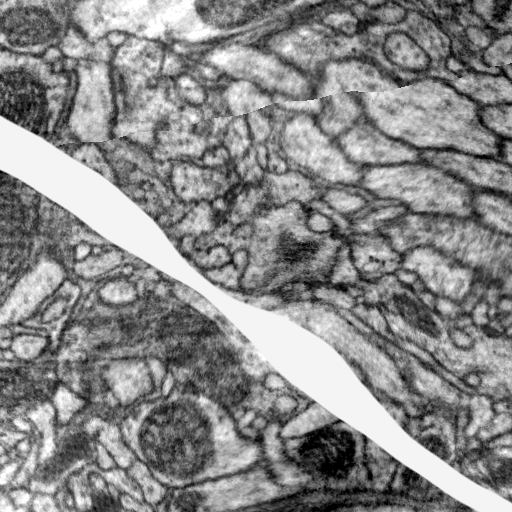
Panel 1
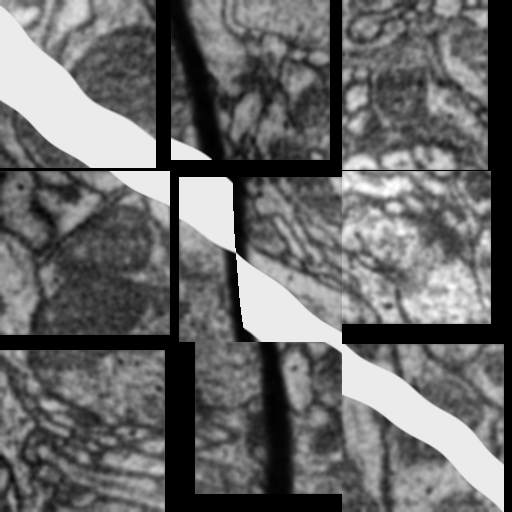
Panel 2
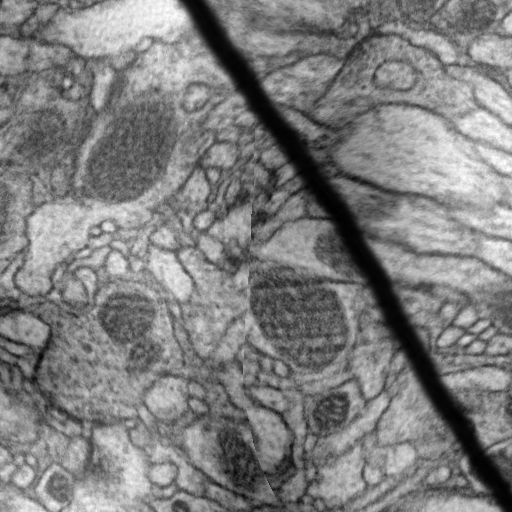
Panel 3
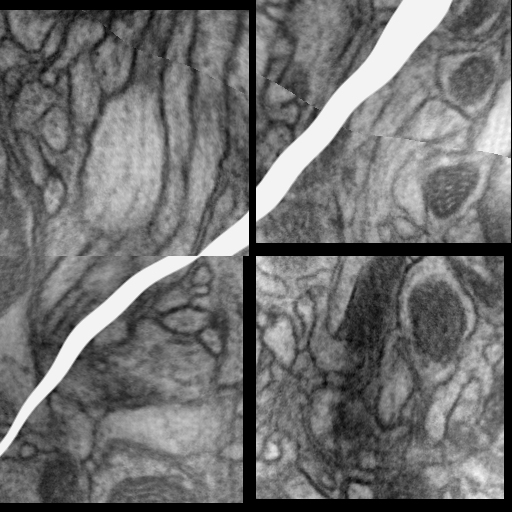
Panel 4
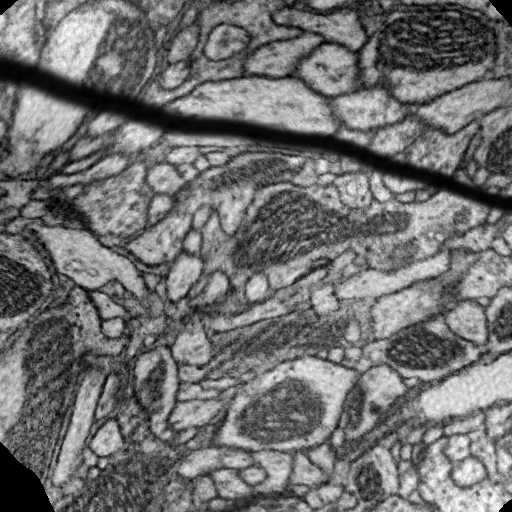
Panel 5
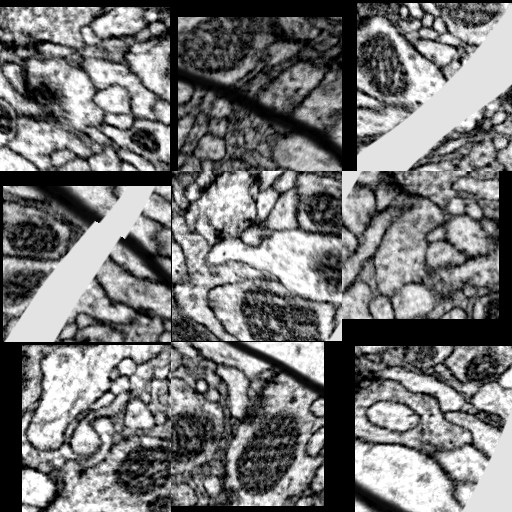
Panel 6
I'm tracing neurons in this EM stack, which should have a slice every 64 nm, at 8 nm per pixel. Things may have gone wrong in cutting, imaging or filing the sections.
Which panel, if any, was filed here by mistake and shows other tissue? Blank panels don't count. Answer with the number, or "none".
2

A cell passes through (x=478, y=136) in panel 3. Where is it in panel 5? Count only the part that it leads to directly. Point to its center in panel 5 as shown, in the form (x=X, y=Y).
(x=273, y=61)

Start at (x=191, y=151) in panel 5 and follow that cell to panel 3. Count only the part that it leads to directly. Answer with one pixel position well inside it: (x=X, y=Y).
(x=219, y=118)

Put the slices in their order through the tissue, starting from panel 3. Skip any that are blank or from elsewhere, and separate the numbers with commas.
3, 6, 1, 4, 5

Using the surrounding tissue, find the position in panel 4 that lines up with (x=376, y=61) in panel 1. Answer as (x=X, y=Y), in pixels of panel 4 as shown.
(x=80, y=157)

